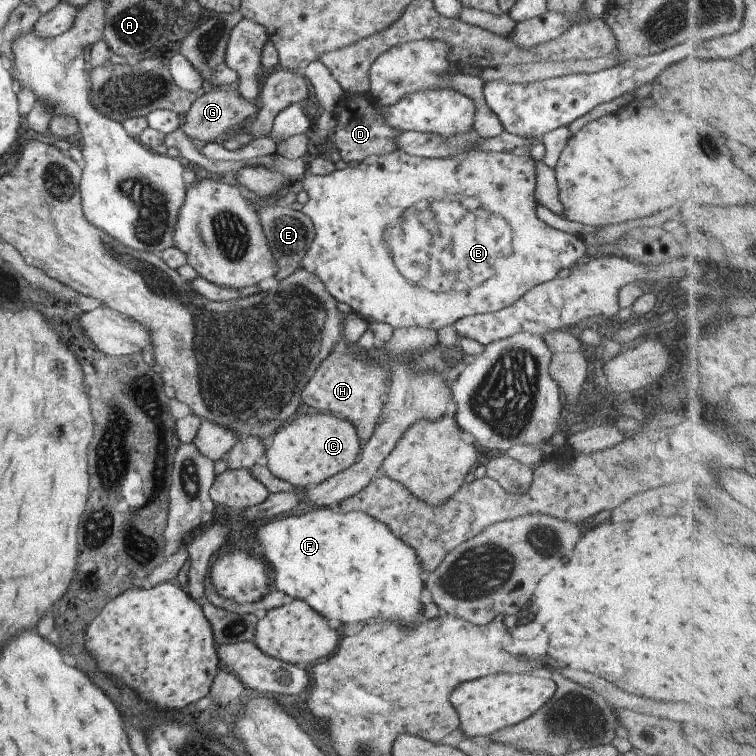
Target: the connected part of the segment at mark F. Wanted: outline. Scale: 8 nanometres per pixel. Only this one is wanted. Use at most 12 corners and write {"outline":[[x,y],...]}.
{"outline":[[295,510],[271,584],[344,625],[420,622],[416,552],[376,518]]}

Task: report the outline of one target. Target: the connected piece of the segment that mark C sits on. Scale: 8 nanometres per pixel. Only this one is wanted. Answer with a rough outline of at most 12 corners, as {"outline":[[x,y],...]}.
{"outline":[[305,414],[269,437],[266,467],[307,490],[349,468],[356,428]]}

